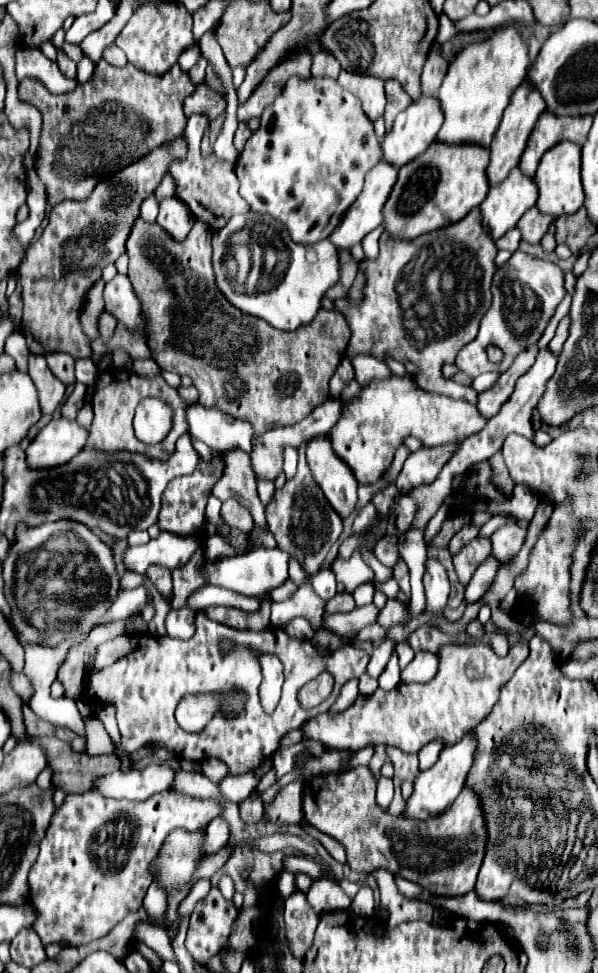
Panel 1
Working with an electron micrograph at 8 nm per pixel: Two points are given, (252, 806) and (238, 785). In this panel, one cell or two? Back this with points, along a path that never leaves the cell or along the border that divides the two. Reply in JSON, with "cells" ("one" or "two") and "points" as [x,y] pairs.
{"cells":"two","points":[[238,803],[241,802],[241,800],[244,800],[247,796],[250,796],[252,794],[252,791],[257,788]]}

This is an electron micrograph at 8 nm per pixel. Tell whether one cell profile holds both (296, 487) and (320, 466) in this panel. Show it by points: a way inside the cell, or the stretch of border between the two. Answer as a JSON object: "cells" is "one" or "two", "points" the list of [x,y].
{"cells":"two","points":[[306,443],[304,453],[313,478],[321,487],[321,490],[323,490],[323,494],[331,503],[331,506],[338,511],[339,516],[343,519]]}

